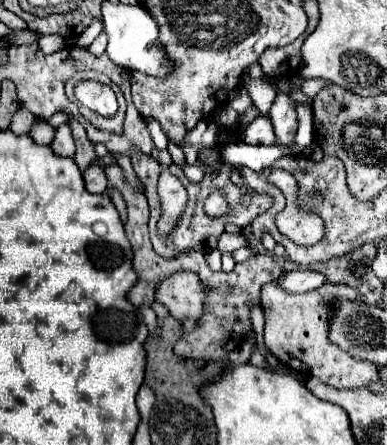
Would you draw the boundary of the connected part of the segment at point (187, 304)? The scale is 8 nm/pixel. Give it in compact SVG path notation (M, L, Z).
M189 271L169 275L157 289L157 301L163 303L179 321L199 321L205 311L207 295L207 287L195 273Z

